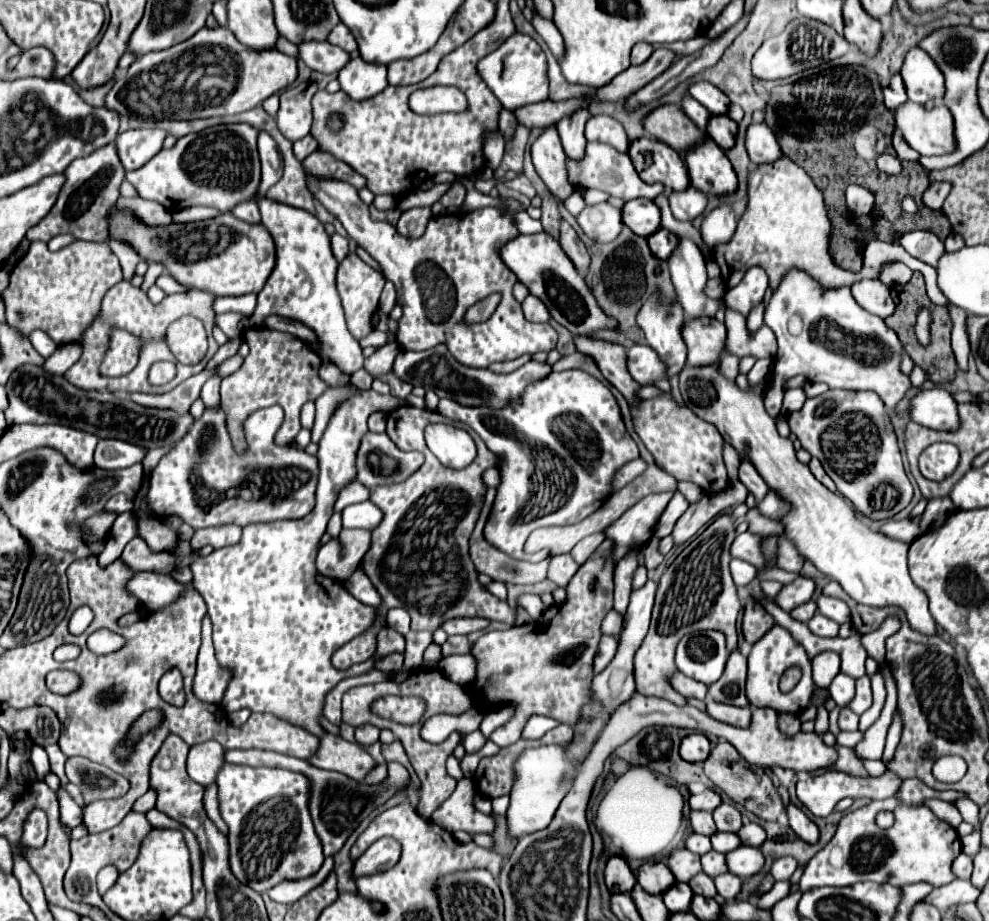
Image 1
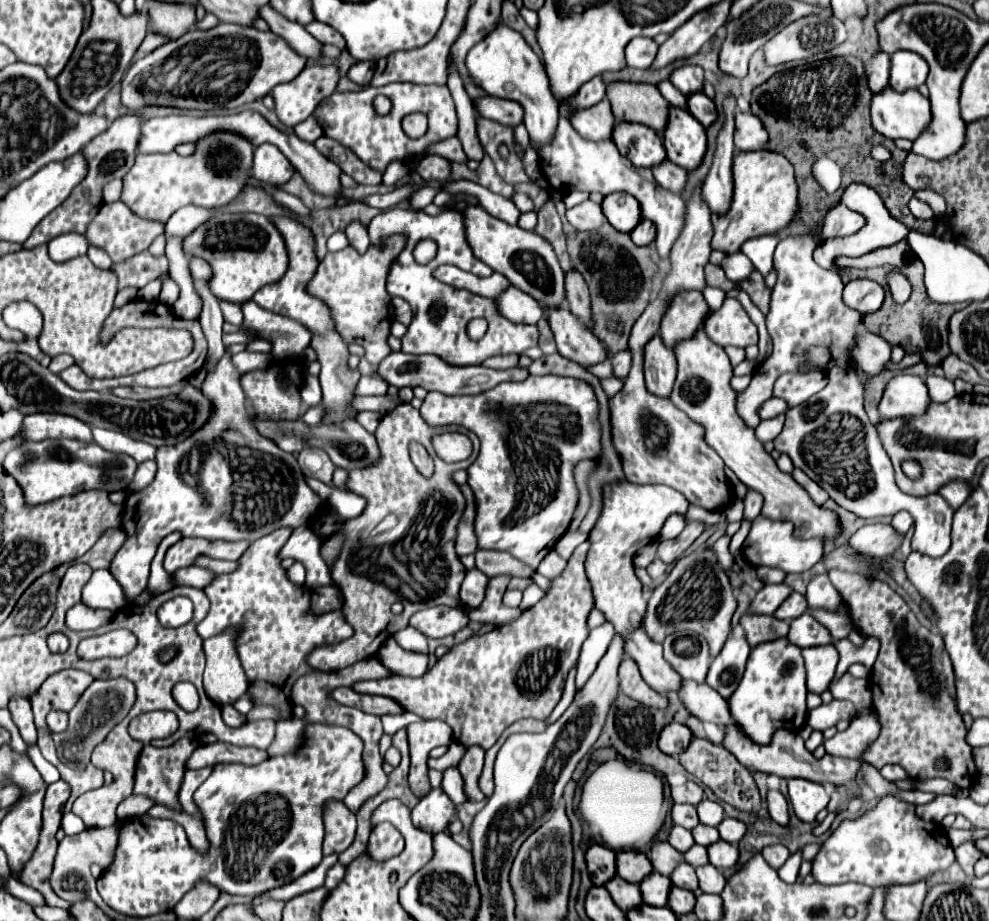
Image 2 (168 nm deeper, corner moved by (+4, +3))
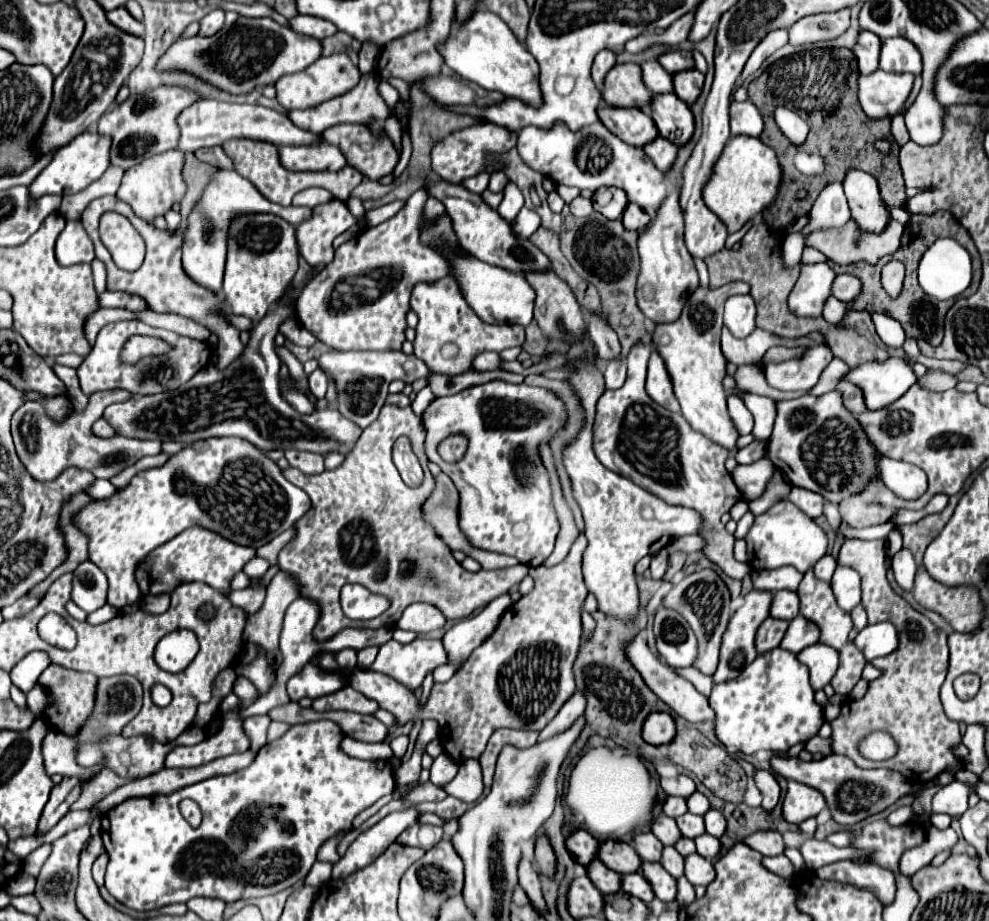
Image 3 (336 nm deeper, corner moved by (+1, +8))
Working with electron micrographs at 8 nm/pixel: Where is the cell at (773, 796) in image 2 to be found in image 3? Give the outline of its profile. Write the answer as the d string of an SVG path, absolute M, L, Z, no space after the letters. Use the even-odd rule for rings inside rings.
M757 770L755 772L755 784L757 784L757 788L761 790L761 796L763 796L761 806L767 812L773 810L775 804L779 802L779 794L781 794L781 788L779 788L775 776L771 772L767 772L767 770Z

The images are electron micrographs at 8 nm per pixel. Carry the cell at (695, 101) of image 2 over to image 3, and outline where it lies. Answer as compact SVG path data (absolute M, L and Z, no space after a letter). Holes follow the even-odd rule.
M695 68L673 74L673 92L687 104L693 104L703 88L703 74Z

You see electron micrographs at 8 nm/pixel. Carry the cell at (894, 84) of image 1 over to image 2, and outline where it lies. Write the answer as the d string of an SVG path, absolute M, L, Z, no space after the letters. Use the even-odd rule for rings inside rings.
M880 51L872 63L866 67L868 73L868 85L872 93L882 93L888 87L890 81L890 55Z

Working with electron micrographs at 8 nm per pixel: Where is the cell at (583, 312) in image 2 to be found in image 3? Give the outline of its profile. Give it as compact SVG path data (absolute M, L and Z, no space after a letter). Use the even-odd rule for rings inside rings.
M589 314L587 316L587 332L589 332L589 338L595 344L597 356L601 360L619 360L621 358L619 338L605 320L601 320L595 314Z

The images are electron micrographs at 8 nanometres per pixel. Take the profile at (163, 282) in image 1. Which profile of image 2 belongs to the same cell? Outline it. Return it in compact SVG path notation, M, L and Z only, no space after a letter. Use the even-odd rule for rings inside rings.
M218 301L220 303L220 309L224 313L224 319L236 327L240 327L242 323L242 311L240 311L240 305L236 303L228 303L228 301Z

